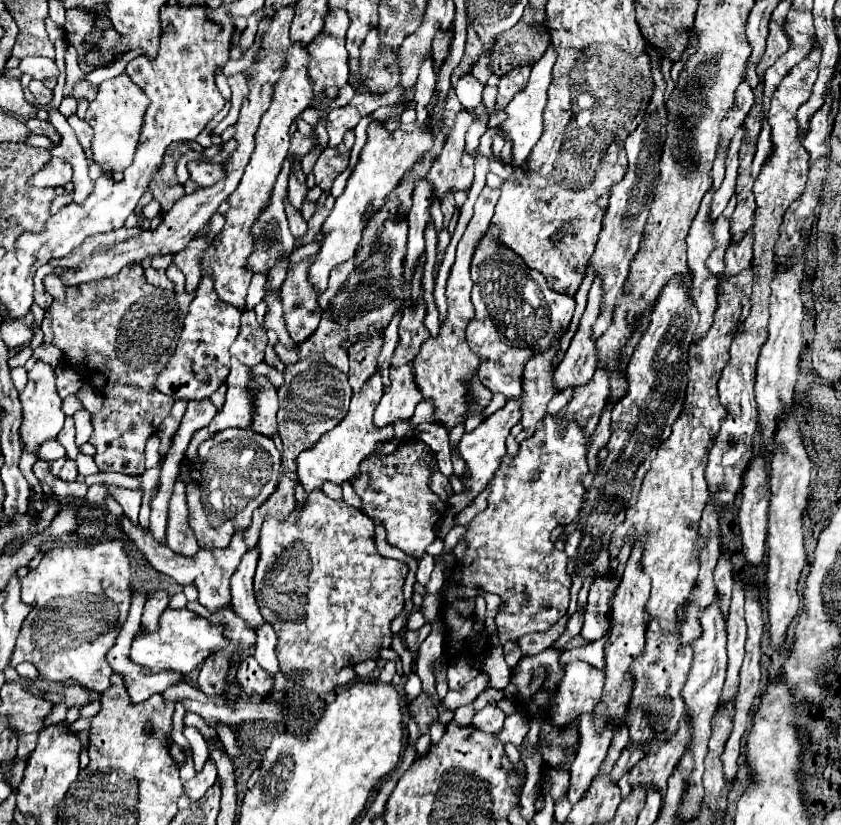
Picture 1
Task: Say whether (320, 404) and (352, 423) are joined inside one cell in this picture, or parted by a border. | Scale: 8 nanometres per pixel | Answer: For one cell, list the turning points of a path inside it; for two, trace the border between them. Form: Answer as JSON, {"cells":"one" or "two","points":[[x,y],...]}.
{"cells":"two","points":[[313,446],[319,441],[319,438],[323,437],[323,434],[333,430],[345,418],[354,391]]}

